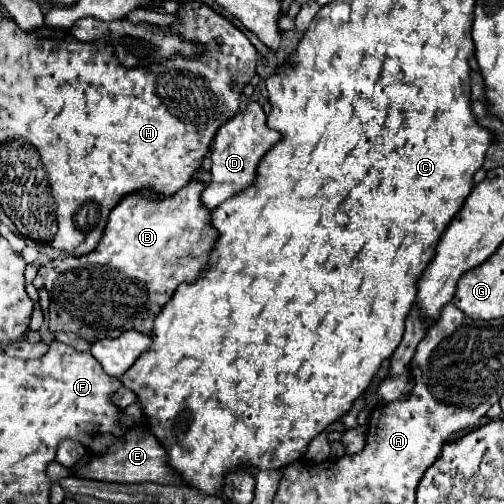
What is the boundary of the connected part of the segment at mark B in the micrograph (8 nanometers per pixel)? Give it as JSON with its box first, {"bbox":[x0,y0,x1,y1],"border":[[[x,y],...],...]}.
{"bbox":[39,182,217,342],"border":[[[189,182],[173,196],[157,198],[149,192],[129,194],[123,198],[109,214],[109,222],[99,246],[87,256],[67,256],[61,254],[55,260],[39,266],[39,274],[45,280],[45,288],[49,292],[49,330],[57,332],[73,332],[87,342],[115,338],[125,330],[137,330],[149,334],[153,328],[155,316],[163,310],[163,306],[171,300],[177,286],[187,282],[195,282],[207,264],[209,250],[217,240],[215,228],[209,224],[209,210],[201,206],[201,182]]]}

